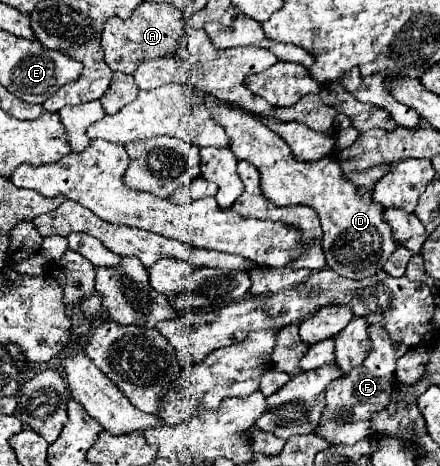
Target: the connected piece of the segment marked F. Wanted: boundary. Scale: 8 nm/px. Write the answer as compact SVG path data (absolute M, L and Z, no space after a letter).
M368 325L368 335L370 335L370 353L366 361L356 367L354 371L346 373L344 377L336 379L332 383L332 397L326 397L326 409L320 419L320 427L316 429L318 435L328 439L332 445L354 445L366 435L370 435L370 415L382 411L386 407L386 401L390 401L390 391L394 389L394 371L396 371L396 361L408 351L406 345L400 345L398 353L398 343L382 331L382 327Z

